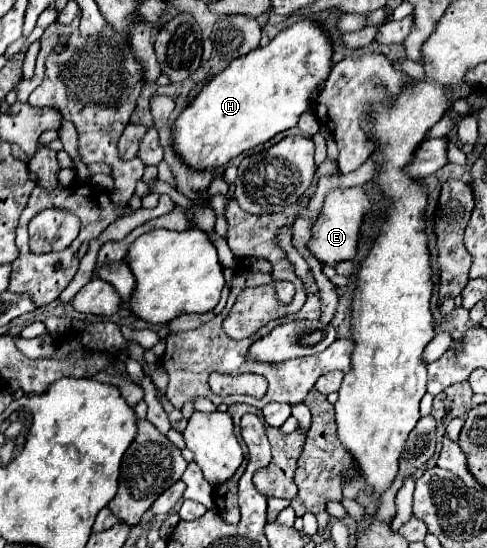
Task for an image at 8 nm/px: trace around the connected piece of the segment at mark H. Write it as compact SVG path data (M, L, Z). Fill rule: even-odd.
M304 18L284 28L266 46L258 46L246 56L234 60L218 76L214 76L184 108L184 112L178 114L178 118L174 120L174 148L178 156L182 156L182 160L192 168L214 170L226 166L230 158L236 158L242 152L268 142L278 132L294 128L298 124L298 118L308 110L310 96L326 82L328 74L332 72L332 58L334 48L322 24Z

